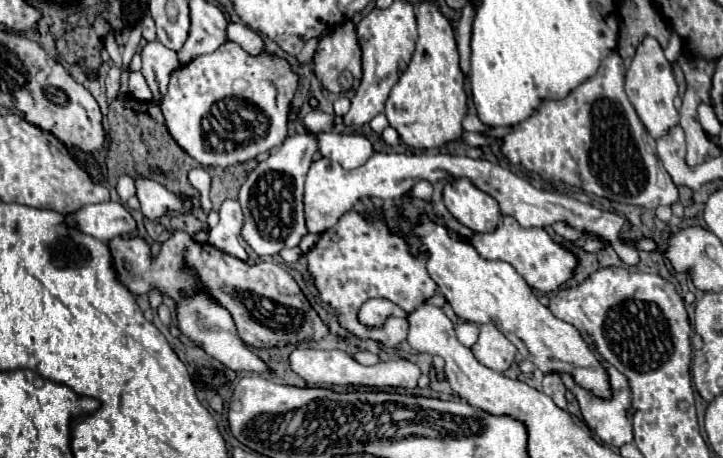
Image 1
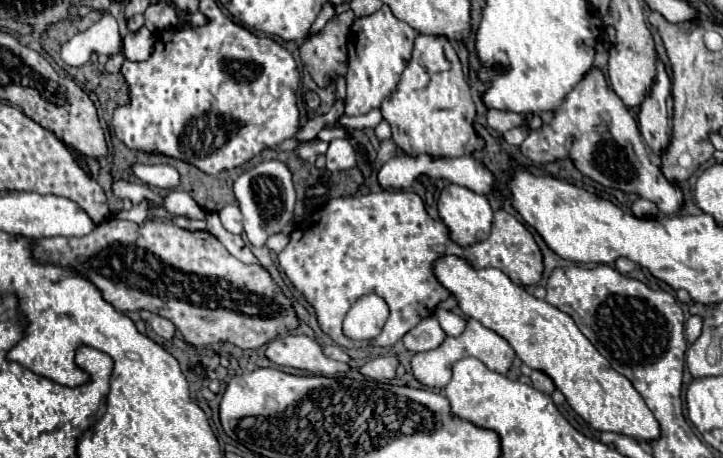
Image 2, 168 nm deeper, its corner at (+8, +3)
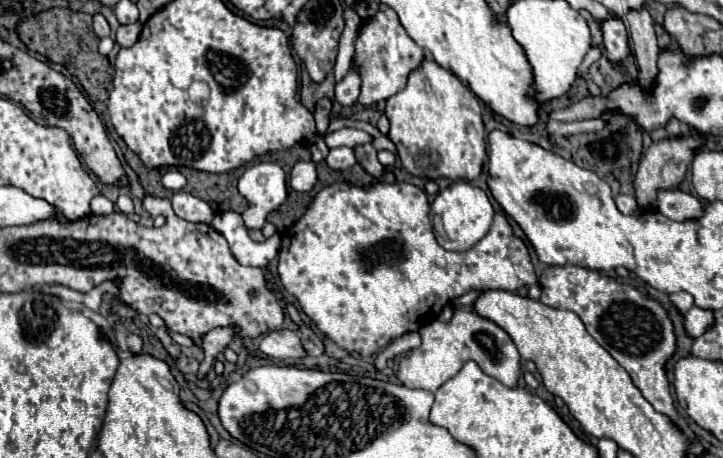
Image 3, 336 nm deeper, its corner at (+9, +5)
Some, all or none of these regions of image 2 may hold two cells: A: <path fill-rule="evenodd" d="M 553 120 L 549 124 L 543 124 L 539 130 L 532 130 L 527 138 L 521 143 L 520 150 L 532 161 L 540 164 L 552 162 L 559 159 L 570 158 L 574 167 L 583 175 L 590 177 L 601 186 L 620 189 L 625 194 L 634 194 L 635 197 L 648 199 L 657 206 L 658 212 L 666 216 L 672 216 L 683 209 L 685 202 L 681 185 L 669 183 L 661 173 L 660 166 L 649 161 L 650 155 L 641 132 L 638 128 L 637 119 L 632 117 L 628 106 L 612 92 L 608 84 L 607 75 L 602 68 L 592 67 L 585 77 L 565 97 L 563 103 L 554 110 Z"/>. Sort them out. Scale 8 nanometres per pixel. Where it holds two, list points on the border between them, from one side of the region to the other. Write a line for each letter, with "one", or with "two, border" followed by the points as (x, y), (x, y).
A: one

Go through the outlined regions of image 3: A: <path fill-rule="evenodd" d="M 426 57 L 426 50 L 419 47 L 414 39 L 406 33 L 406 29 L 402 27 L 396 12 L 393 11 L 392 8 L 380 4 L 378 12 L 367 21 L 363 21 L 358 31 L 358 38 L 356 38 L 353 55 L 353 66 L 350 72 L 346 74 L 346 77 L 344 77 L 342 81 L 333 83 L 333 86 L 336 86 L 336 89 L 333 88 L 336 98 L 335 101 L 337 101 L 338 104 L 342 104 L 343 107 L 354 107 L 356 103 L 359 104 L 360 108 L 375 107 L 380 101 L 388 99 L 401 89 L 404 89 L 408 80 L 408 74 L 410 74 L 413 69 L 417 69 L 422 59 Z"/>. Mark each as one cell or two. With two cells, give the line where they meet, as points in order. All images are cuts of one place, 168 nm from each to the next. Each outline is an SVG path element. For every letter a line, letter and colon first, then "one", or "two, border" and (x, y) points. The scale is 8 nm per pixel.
A: two, border (351, 67), (357, 72), (360, 80), (357, 102)

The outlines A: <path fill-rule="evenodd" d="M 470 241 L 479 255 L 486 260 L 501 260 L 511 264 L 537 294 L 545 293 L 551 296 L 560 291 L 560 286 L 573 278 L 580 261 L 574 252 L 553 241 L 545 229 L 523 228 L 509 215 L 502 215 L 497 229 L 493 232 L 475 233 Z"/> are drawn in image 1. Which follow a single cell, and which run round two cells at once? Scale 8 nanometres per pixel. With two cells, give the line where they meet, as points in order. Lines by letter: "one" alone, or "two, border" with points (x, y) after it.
A: one

